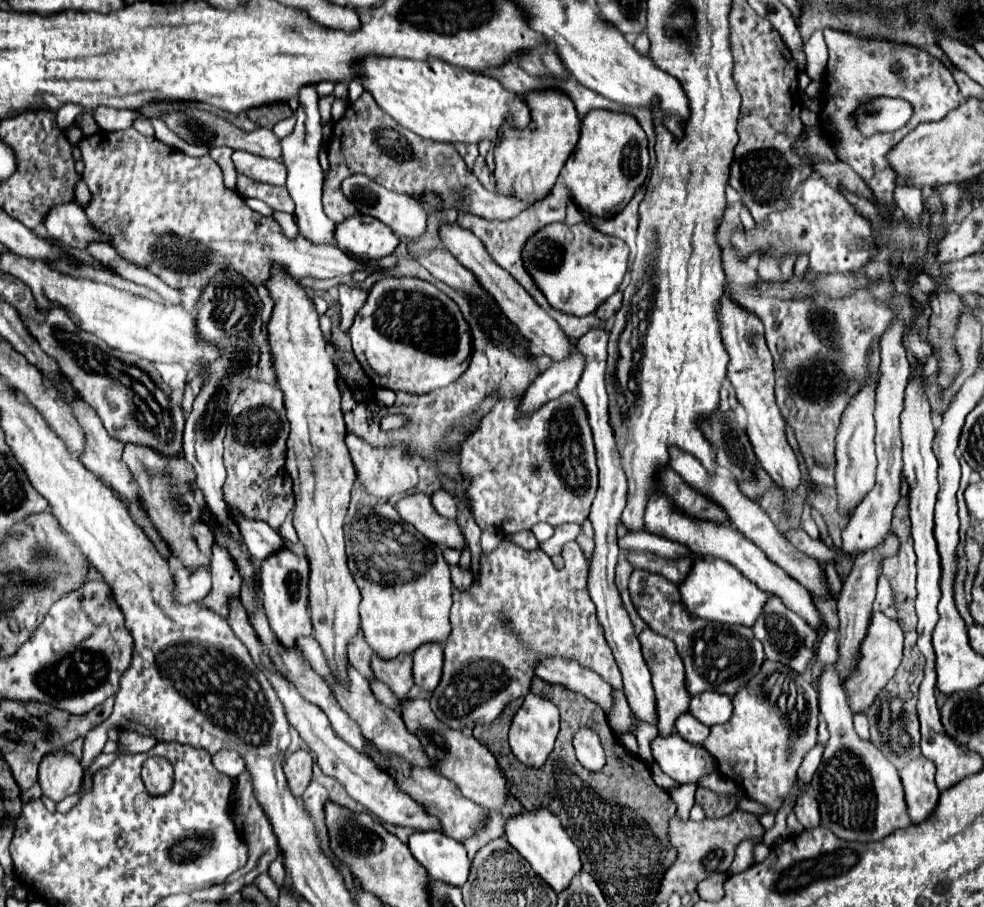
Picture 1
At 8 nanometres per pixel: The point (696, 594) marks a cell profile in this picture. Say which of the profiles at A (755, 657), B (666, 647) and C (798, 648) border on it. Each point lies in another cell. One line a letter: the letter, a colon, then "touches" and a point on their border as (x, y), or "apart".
A: touches (702, 617)
B: apart
C: touches (761, 610)

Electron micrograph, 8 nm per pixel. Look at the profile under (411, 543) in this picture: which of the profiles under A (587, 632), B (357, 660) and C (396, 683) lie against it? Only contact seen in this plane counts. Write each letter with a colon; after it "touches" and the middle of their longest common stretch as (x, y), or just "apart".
A: touches (449, 616)
B: touches (368, 644)
C: touches (392, 657)

